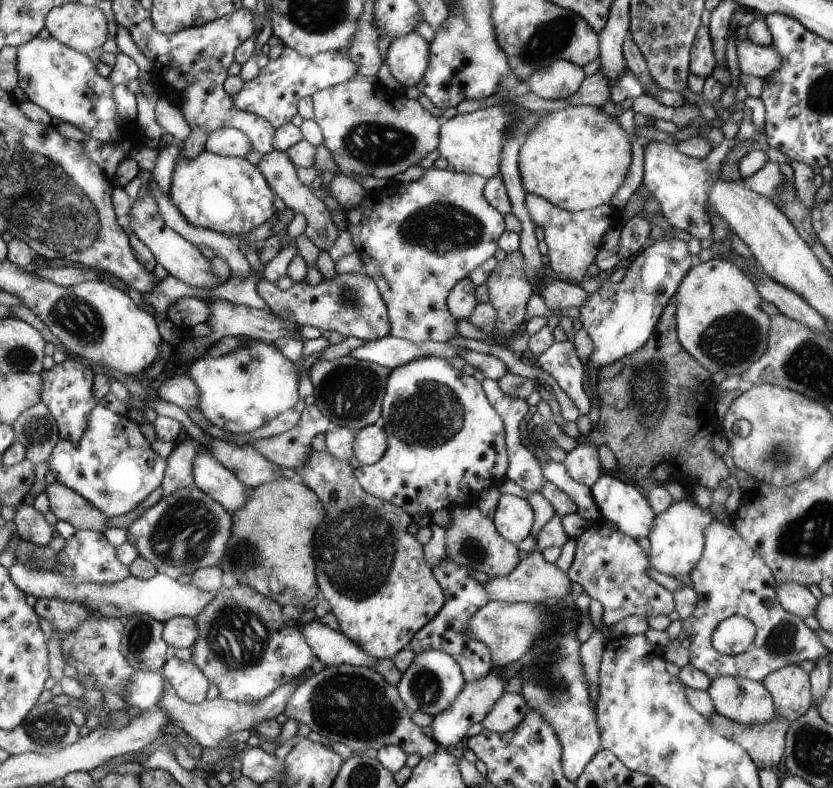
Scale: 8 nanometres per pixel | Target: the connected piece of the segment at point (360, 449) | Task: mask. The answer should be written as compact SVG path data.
M374 423L357 432L354 438L354 457L362 464L376 464L388 448L388 436L381 423Z

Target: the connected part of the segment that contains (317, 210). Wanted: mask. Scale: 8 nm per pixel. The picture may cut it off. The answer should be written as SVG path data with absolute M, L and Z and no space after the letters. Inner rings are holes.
M274 149L272 152L263 154L262 159L258 162L257 167L262 173L265 173L266 180L274 188L274 192L278 194L278 198L284 201L287 208L294 211L294 214L301 213L306 219L306 228L303 232L304 235L320 250L328 251L332 248L334 240L338 238L338 230L332 222L332 216L327 206L320 198L316 198L312 194L312 190L308 186L304 186L298 176L296 176L296 165L290 162L290 157L285 152L278 152Z

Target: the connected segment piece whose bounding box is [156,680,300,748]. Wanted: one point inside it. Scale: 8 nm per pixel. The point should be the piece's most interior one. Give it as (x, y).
(209, 723)

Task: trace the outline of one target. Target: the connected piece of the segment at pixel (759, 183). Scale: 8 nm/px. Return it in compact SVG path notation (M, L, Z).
M768 160L756 174L745 178L743 181L746 188L772 200L782 212L785 212L785 209L782 208L782 202L780 202L780 192L778 192L784 184L784 175L780 172L777 162Z

